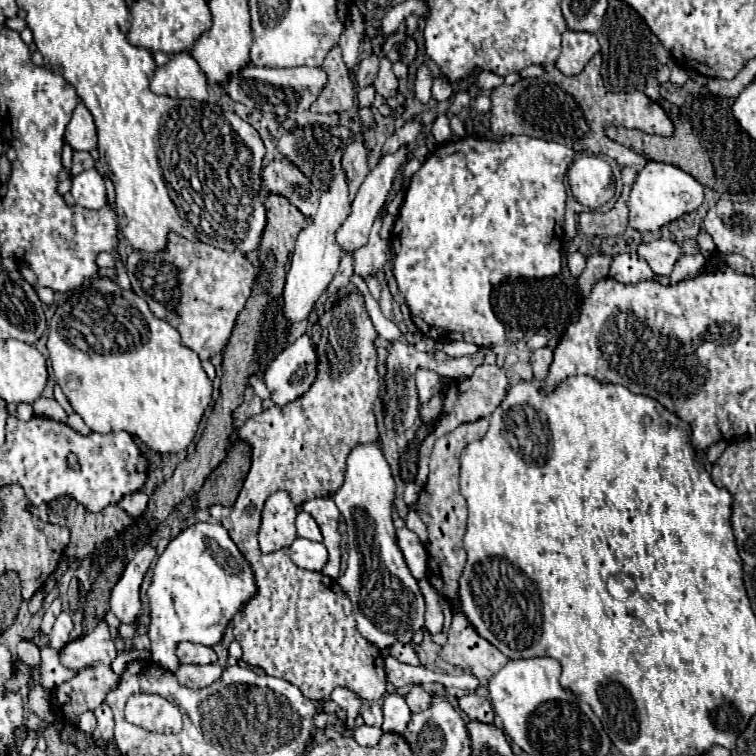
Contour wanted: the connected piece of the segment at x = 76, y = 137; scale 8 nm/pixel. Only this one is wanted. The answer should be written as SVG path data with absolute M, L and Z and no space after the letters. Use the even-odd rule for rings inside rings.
M78 103L72 119L66 127L66 143L74 151L92 151L96 149L96 125L92 113L86 109L84 103Z

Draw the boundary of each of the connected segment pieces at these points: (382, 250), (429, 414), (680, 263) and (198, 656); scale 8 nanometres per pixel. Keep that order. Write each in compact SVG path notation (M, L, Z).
M378 217L376 223L374 223L374 227L372 227L368 245L350 253L354 257L354 271L358 275L362 275L362 277L376 275L378 271L382 271L382 265L386 261L388 241L380 237L380 225L382 225L382 219Z
M434 395L430 401L426 401L424 405L420 405L420 419L424 423L430 423L430 421L436 421L438 415L442 411L442 397L440 395Z
M682 253L680 259L674 263L674 271L670 275L672 283L678 283L682 279L688 279L688 277L698 275L704 269L704 263L706 263L706 259L704 259L702 253L696 253L696 255Z
M180 643L178 645L178 659L180 659L180 663L208 665L208 663L216 663L218 661L218 655L214 653L212 647L206 647L206 645Z

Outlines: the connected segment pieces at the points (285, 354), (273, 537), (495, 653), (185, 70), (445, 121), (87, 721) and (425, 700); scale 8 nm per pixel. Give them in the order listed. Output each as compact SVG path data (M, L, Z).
M302 335L286 347L264 373L272 401L280 407L300 399L316 381L318 351L310 335Z
M278 491L268 497L262 511L262 523L260 523L260 551L262 553L274 553L278 549L290 547L296 535L296 505L290 501L286 491Z
M454 615L452 619L448 643L442 647L442 657L452 665L470 667L470 671L478 677L480 685L486 685L486 679L490 679L490 675L494 675L494 671L498 671L498 667L508 661L508 657L490 643L486 643L470 627L470 623L462 619L462 615Z
M178 53L172 55L166 65L156 69L150 81L150 91L156 95L206 101L208 79L190 53Z
M444 114L437 116L433 122L431 131L440 144L450 142L453 138L449 118Z
M86 711L86 713L78 715L78 723L76 723L76 727L78 727L80 731L84 731L86 735L90 735L92 729L96 727L96 717L94 717L94 713L92 713L92 711Z
M412 685L412 689L408 691L408 695L404 699L412 713L418 713L430 705L430 693L426 693L420 685Z

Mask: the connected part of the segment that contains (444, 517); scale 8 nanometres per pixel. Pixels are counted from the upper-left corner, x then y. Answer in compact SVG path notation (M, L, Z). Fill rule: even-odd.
M480 417L472 423L464 423L456 427L452 433L440 437L434 445L432 457L430 457L430 475L428 483L424 485L416 513L428 527L428 581L436 587L436 591L446 599L456 599L458 591L458 579L462 575L464 563L466 563L466 551L462 545L464 533L466 533L466 501L460 495L458 487L458 473L460 473L460 453L466 447L466 443L480 439L488 431L488 417Z

